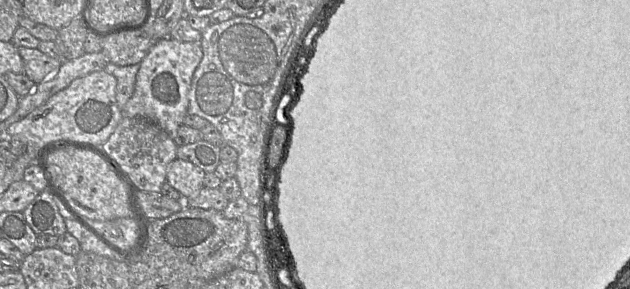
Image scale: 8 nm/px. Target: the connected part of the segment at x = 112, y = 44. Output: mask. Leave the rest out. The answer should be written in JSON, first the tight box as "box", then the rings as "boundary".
{"box":[101,30,158,66],"boundary":[[[144,30],[125,31],[102,39],[101,52],[117,66],[140,64],[158,40],[150,38]]]}

